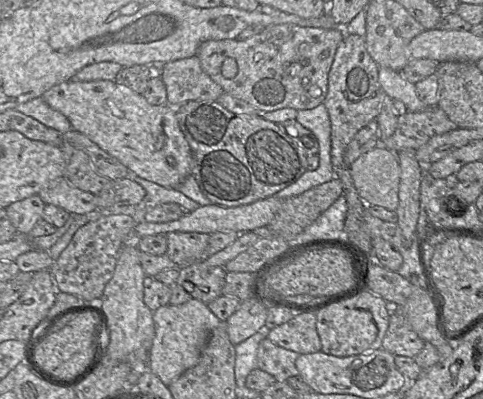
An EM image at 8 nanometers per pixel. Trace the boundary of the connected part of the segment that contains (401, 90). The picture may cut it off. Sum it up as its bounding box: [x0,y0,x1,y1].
[378,67,427,112]

